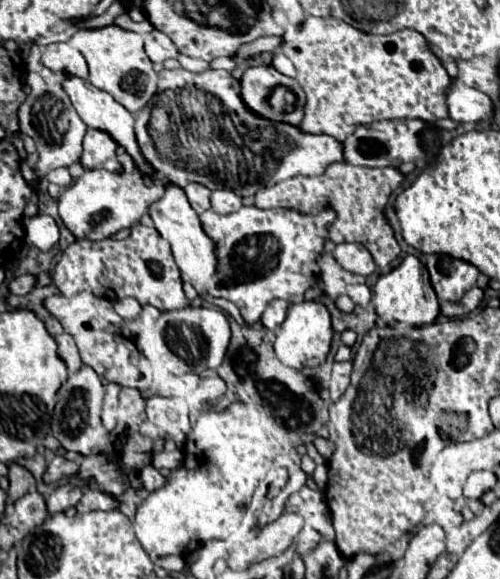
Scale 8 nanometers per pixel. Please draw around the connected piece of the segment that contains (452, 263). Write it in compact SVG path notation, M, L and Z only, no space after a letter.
M427 255L425 265L431 275L431 285L441 303L457 303L465 291L477 283L479 269L461 259L447 255Z

